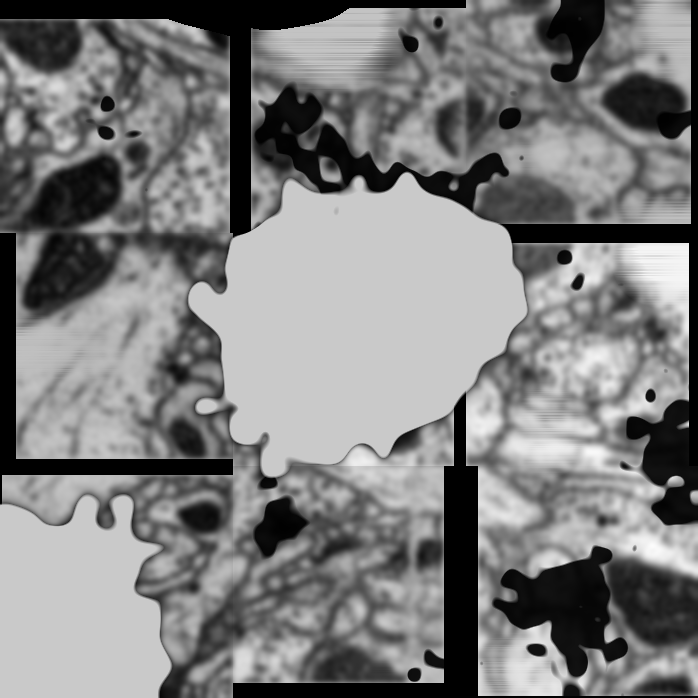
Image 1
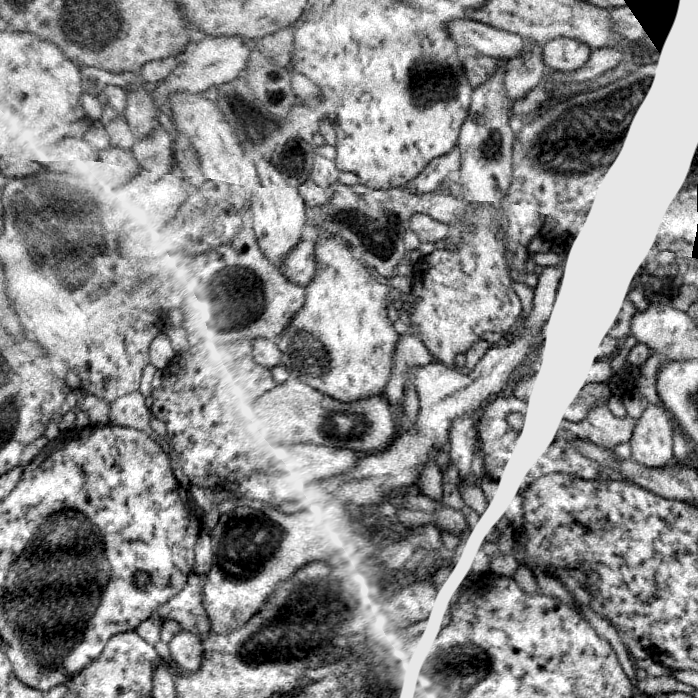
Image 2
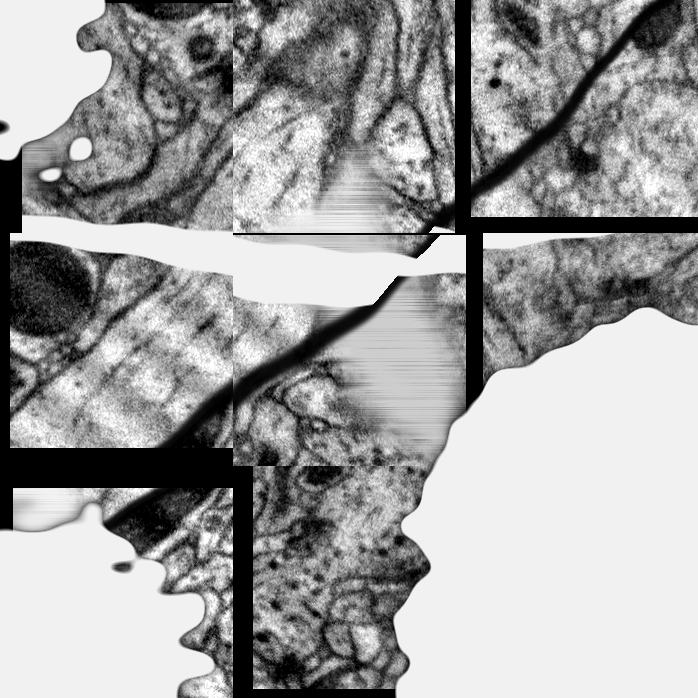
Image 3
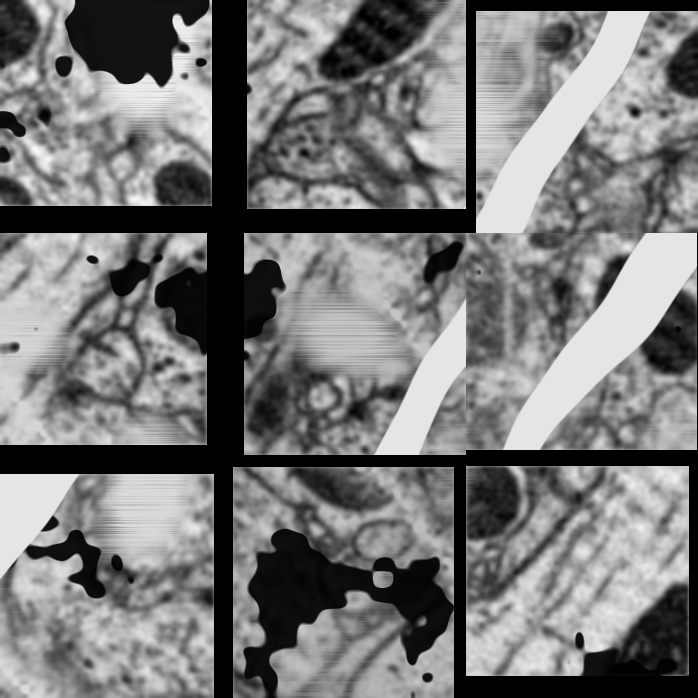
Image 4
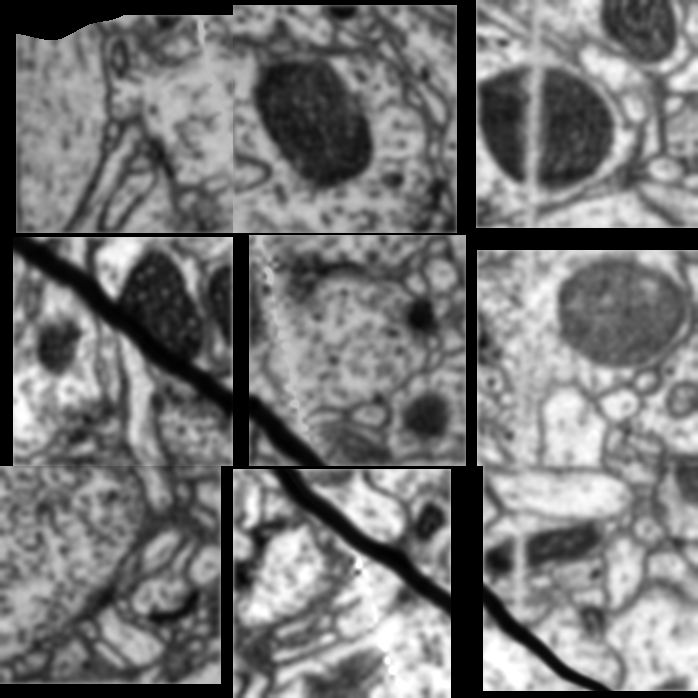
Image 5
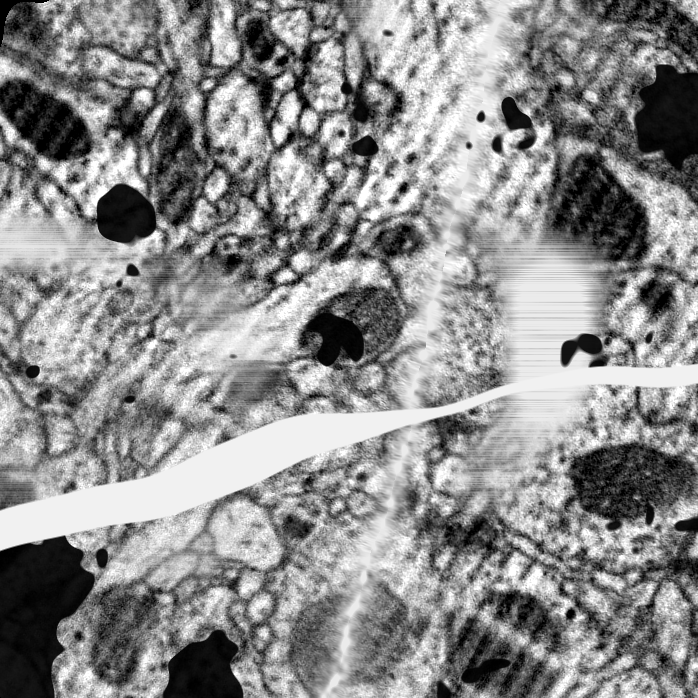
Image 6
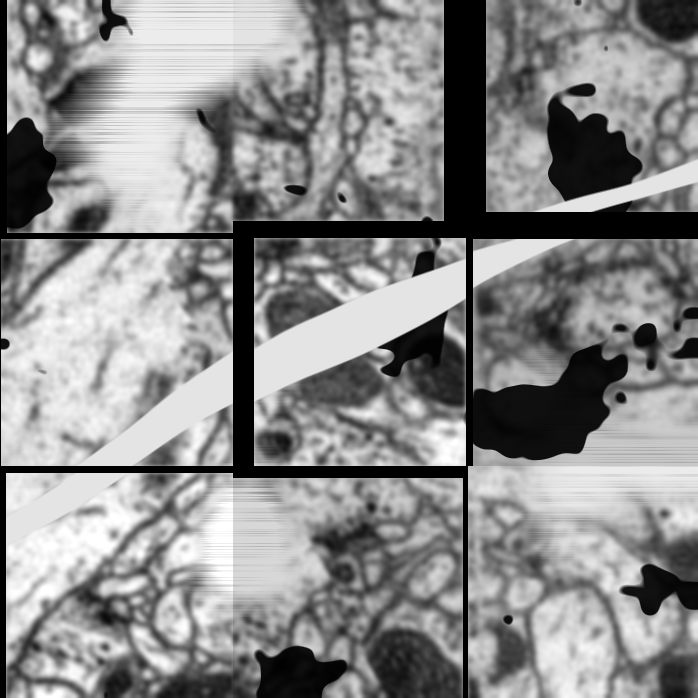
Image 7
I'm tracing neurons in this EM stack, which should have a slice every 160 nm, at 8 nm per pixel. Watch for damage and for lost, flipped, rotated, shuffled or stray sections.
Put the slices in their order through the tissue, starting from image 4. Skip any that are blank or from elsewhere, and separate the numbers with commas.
4, 3, 7, 1, 6, 5, 2

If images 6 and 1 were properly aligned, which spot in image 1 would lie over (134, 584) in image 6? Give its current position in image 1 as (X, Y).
(586, 448)

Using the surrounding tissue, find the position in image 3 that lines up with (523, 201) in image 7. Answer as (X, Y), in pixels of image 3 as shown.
(581, 271)

